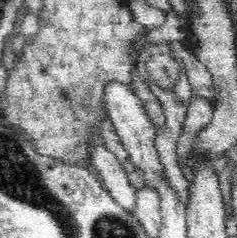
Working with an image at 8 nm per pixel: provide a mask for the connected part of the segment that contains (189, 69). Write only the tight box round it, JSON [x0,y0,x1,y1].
[167,41,215,103]

